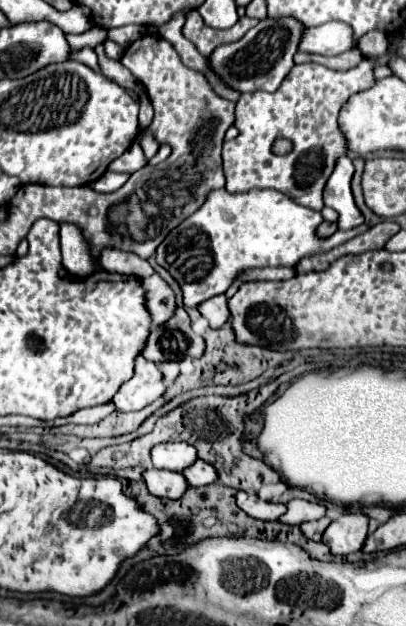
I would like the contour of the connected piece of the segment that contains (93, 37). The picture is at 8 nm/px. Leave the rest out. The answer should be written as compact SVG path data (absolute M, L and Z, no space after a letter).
M95 26L93 29L79 34L79 36L66 34L66 39L72 49L81 49L87 46L95 48L107 39L107 35L107 29Z

